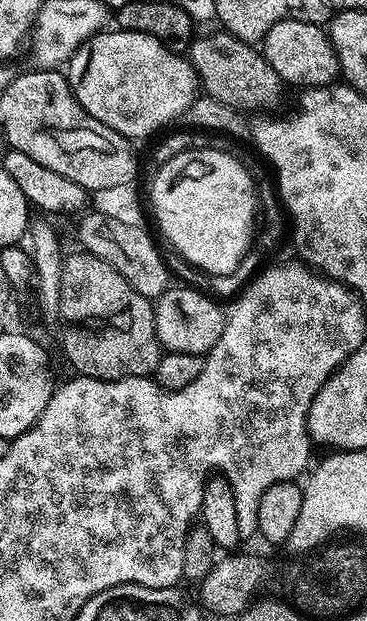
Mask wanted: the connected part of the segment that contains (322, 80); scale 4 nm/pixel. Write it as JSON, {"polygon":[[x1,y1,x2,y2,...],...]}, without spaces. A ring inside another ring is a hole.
{"polygon":[[293,18,281,20,260,41,260,51,266,57,268,66,272,66,272,70,276,70,278,77,287,85,299,84,302,90,325,88,327,84,333,84,339,79,336,50,323,26,312,26]]}

